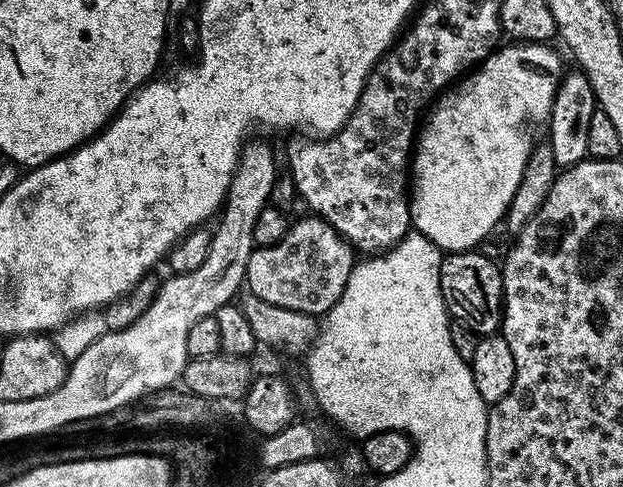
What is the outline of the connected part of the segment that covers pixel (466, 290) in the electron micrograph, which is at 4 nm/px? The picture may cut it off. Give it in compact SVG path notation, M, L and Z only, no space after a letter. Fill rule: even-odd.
M462 249L459 253L443 253L439 268L441 295L454 320L480 335L498 334L503 323L503 270L498 260L479 252Z

